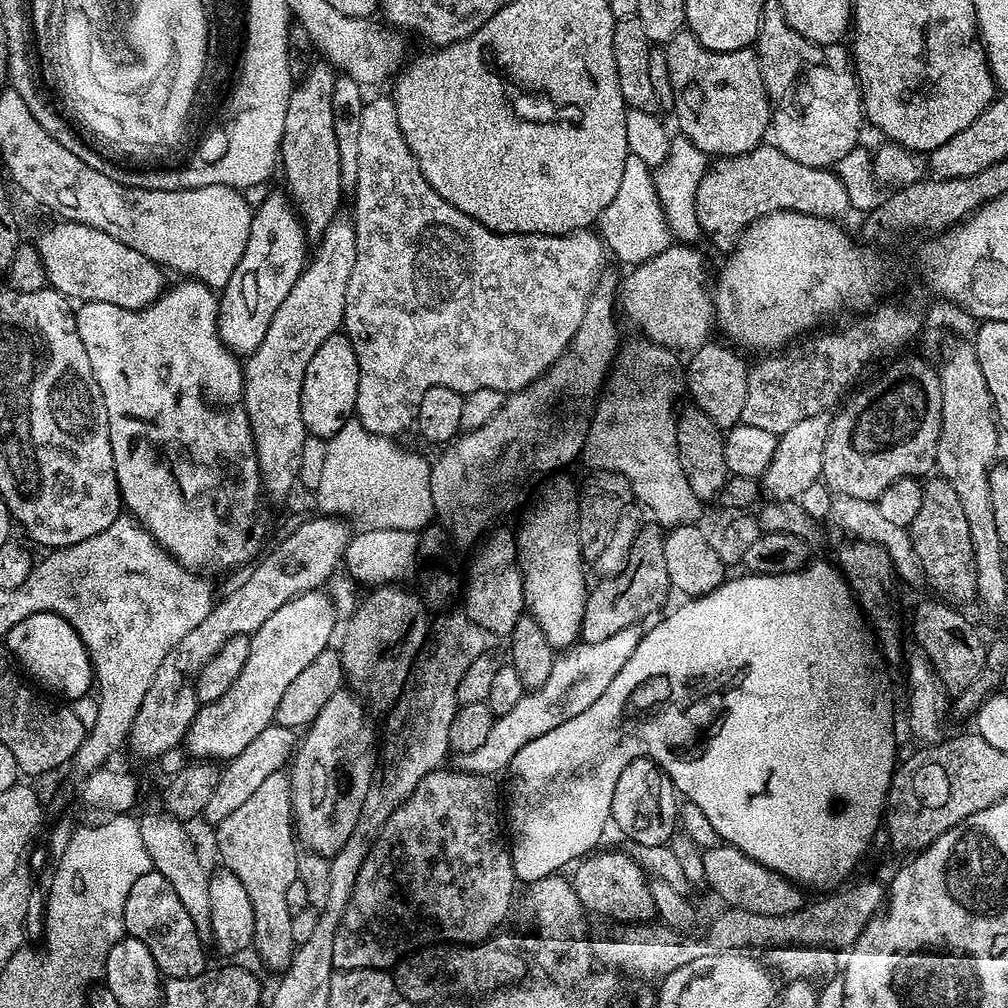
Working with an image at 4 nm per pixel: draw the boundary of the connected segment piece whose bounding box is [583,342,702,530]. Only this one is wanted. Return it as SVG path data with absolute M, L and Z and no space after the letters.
M651 342L644 344L628 344L619 349L615 361L615 371L611 373L610 383L603 393L604 401L596 408L587 425L587 440L583 455L593 464L592 468L601 472L619 472L629 480L632 495L641 500L652 511L652 516L661 529L671 530L683 524L696 524L699 521L700 501L690 490L690 482L686 482L686 474L682 470L682 462L678 458L676 430L678 416L672 407L676 404L676 391L681 391L686 380L686 368L675 351Z

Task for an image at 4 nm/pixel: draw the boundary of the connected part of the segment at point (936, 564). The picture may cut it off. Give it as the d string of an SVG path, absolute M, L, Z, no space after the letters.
M929 479L924 484L922 510L918 510L918 518L914 518L910 526L913 544L921 558L923 571L936 579L937 586L949 592L953 601L968 600L977 595L976 558L970 536L970 522L966 520L966 510L962 508L958 490L949 480L935 479Z

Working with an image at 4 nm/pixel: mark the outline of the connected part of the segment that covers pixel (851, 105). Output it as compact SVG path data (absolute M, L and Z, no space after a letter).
M817 64L800 77L791 97L792 104L777 107L772 113L770 136L778 150L802 166L831 169L850 150L861 143L860 127L865 127L864 101L860 99L860 82L851 71Z

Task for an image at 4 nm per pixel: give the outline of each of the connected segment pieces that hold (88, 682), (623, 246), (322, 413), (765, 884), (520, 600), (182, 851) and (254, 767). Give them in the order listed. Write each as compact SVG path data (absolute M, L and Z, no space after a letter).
M56 612L30 614L30 618L22 618L18 626L8 631L6 643L7 651L14 657L15 663L25 673L28 671L41 684L41 689L49 688L50 691L65 696L68 702L83 700L89 695L88 687L93 687L94 684L94 669L92 660L88 657L88 647L72 623L64 617Z
M629 153L618 192L600 215L598 232L605 247L628 266L648 261L673 244L674 237L657 198L653 173L640 157Z
M347 335L328 336L326 342L314 350L314 358L310 358L310 366L306 366L306 374L302 378L300 395L300 413L307 435L329 438L337 434L355 413L359 377L358 358Z
M718 842L713 848L703 849L704 884L716 891L716 896L730 908L746 910L750 914L766 914L767 916L785 916L798 912L805 907L805 889L793 880L787 880L782 874L754 862L742 850L733 844Z
M511 531L496 532L493 536L486 536L475 545L476 553L468 564L468 581L465 584L463 581L462 584L462 600L464 596L462 608L489 637L508 638L511 637L516 623L526 612L524 583L516 563L516 542Z
M156 810L152 814L139 817L140 837L142 846L146 846L146 854L150 854L152 867L170 886L174 888L174 894L178 894L178 902L182 902L183 909L190 916L190 922L194 922L194 930L201 938L211 937L210 926L210 890L208 889L209 873L204 872L204 864L188 837L185 826L179 819Z
M275 722L269 724L266 730L262 730L262 734L258 734L258 738L254 738L254 742L250 742L250 746L246 746L246 750L242 750L242 754L238 754L220 768L218 786L214 786L214 794L210 794L206 802L202 819L209 826L220 824L222 818L226 818L226 814L238 810L238 806L242 806L242 802L246 802L246 798L250 798L250 794L258 790L263 780L270 778L270 774L281 771L287 765L297 747L297 729L287 728Z

